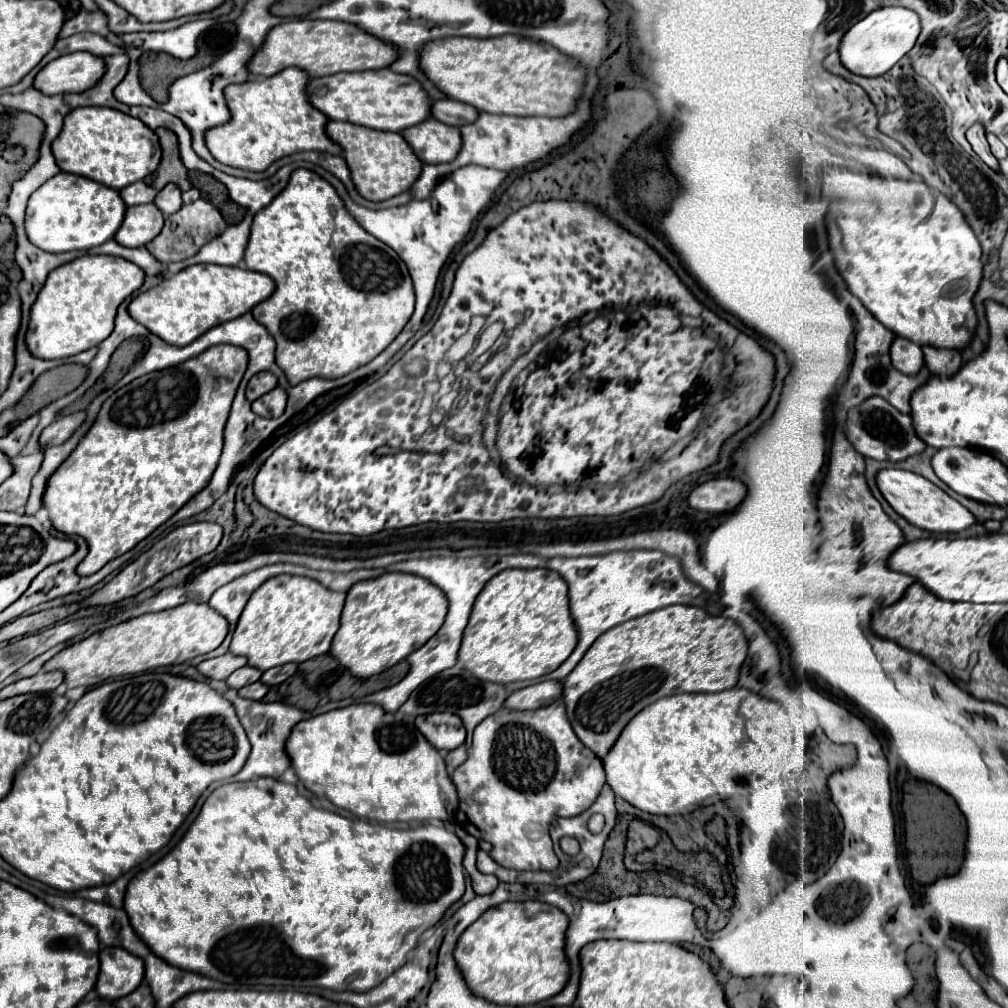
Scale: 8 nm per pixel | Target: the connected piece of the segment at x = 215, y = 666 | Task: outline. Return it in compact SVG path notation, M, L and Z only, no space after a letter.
M225 653L217 659L207 659L203 663L197 665L197 671L205 677L211 677L211 679L227 679L235 669L243 667L247 663L245 657L235 657L231 653Z

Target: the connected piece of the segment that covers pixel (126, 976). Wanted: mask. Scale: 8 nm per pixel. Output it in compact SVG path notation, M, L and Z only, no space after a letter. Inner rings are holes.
M105 947L99 955L101 973L97 979L97 993L103 999L115 1001L129 995L143 981L143 959L131 955L121 947Z

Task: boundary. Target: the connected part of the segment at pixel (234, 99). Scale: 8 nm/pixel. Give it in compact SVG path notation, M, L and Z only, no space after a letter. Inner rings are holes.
M285 69L273 77L257 77L241 85L229 85L225 91L231 109L231 121L207 131L205 141L213 157L225 165L265 171L273 161L297 151L327 151L341 155L341 145L325 135L327 115L315 109L307 99L311 77L301 69Z

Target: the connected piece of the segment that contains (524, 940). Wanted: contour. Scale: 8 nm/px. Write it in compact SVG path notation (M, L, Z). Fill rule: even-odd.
M501 903L477 919L459 939L455 961L471 991L499 1005L533 1005L555 997L569 981L565 933L569 917L547 903Z

